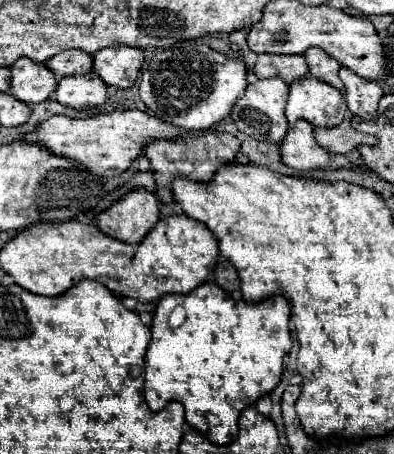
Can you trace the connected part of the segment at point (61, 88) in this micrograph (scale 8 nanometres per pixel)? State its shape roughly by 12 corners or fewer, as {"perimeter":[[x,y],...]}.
{"perimeter":[[95,75],[59,81],[55,97],[77,111],[101,107],[107,85]]}

